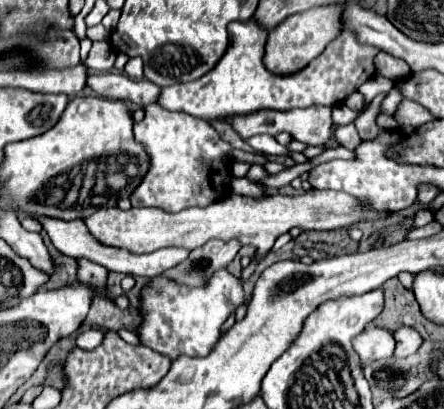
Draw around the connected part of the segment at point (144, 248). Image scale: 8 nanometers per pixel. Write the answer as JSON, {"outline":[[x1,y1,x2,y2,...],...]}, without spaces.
{"outline":[[307,191,294,196,277,193,263,199,229,195,227,199,215,201,203,209,187,207,179,213,169,213,159,207,133,207,129,211,123,211,119,207,103,207,97,209,91,217,87,217,85,225,99,243,109,247,121,247,135,255,153,253,163,247,195,249,211,239,221,239,221,241,237,239,241,245,257,247,257,256,242,270,241,278,246,280,254,273,261,256,273,247,275,239,287,233,291,227,317,229,317,231,339,229,363,219,379,219,383,215,385,213,363,209,357,199,351,199,351,195,341,191]]}

